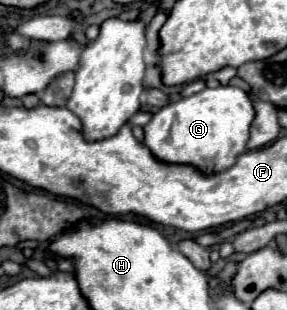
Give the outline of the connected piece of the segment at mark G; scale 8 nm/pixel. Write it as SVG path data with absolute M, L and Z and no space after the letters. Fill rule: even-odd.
M231 85L205 87L191 97L159 109L145 125L143 143L155 157L161 157L161 161L197 165L203 173L219 173L221 169L229 169L245 151L253 119L253 101L243 89Z

